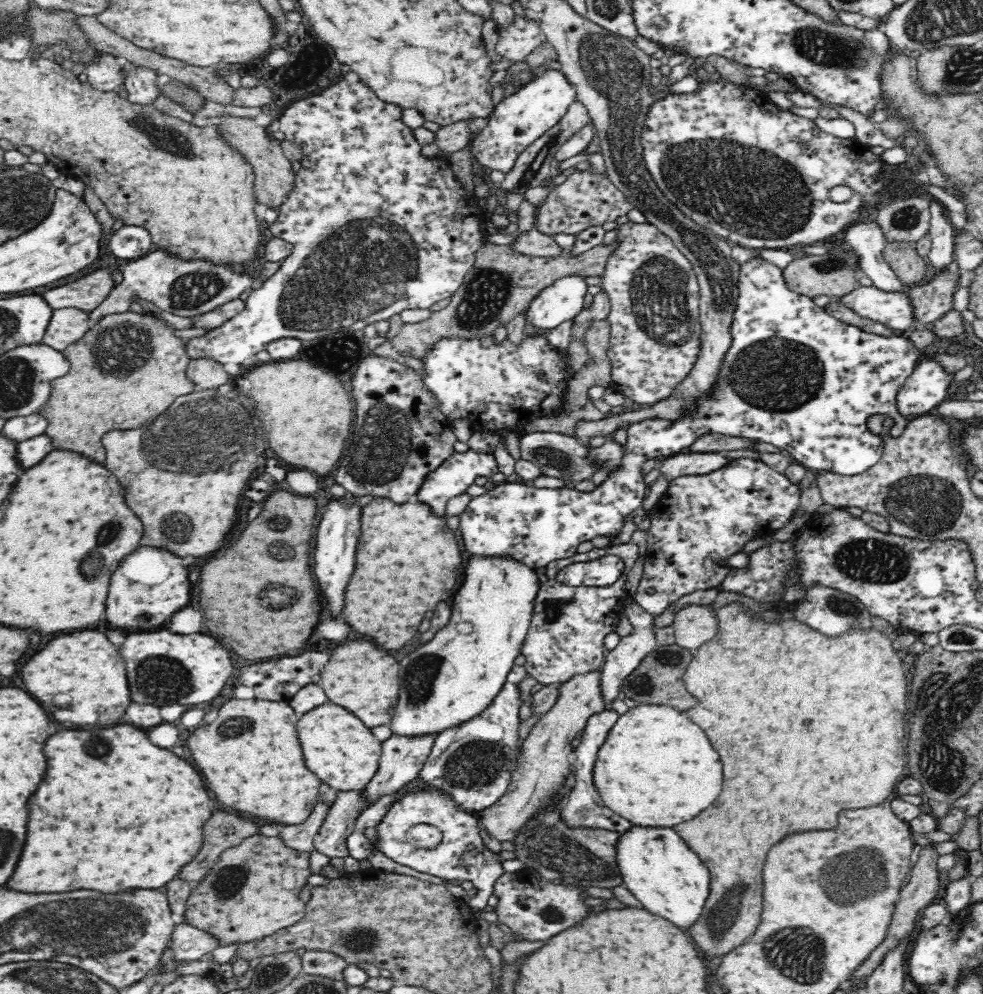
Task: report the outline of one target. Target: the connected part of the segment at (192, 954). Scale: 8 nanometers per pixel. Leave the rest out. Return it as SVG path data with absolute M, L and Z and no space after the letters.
M184 923L176 924L171 940L173 940L171 947L176 961L198 960L207 952L224 946L214 935Z

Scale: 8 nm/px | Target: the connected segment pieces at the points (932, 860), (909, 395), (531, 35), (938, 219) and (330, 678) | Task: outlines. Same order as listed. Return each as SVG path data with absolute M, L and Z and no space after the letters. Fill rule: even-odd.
M930 840L922 849L918 857L918 862L913 864L911 870L911 878L906 886L901 890L899 895L899 902L896 906L896 911L892 915L892 922L890 922L890 928L888 928L888 934L886 939L880 946L877 946L866 960L863 960L863 963L853 972L854 978L866 978L872 974L874 968L878 968L884 960L884 954L888 950L892 950L894 946L899 944L901 939L904 939L911 931L913 930L914 921L918 916L918 912L924 907L928 907L932 900L938 893L939 883L941 881L939 876L938 869L938 858L940 854L936 852L935 849L936 842Z
M930 351L923 353L918 364L916 364L916 368L898 392L897 404L900 415L907 417L910 414L916 416L928 414L940 403L949 399L948 390L950 390L952 383L954 383L953 374L946 372L944 367L935 360L935 356L930 355Z
M514 15L507 26L497 24L497 27L496 53L505 61L524 61L540 44L547 42L540 25L527 15Z
M933 199L931 201L930 242L931 249L926 256L926 264L930 264L935 274L948 270L954 251L957 229L952 227L944 208Z
M352 640L332 650L328 664L322 670L320 684L326 696L358 716L368 728L382 726L392 720L394 706L398 702L398 660L388 652L380 650L372 642ZM390 690L390 692L386 692Z

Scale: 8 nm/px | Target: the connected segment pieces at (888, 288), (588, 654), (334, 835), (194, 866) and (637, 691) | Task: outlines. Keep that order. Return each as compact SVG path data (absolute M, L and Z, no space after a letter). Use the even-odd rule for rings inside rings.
M865 221L864 224L854 223L844 230L844 233L845 242L856 254L859 254L862 272L876 288L889 293L904 292L903 282L896 277L896 273L882 257L887 242L876 221Z
M633 543L610 544L604 548L594 547L588 552L573 554L568 558L549 562L546 568L548 581L541 583L535 605L525 636L521 653L526 657L523 665L529 676L543 685L566 682L576 674L586 674L592 670L601 670L605 664L608 651L603 643L604 637L615 630L617 618L624 613L625 605L631 594L624 587L626 574L638 558L638 546ZM603 556L616 556L624 563L620 578L610 587L568 586L557 581L557 574L574 562L590 562Z
M365 788L338 791L336 800L314 837L314 848L332 860L350 856L347 838L354 832L357 818L376 801L371 802L367 798Z
M216 812L212 818L204 824L204 844L200 852L194 856L190 864L184 866L180 872L182 881L202 881L214 864L218 862L219 856L226 849L238 846L245 838L256 834L260 825L255 819L246 820L240 816L234 816L232 813Z
M676 643L668 646L657 646L632 674L629 674L622 683L621 689L625 696L638 703L670 705L678 710L688 710L698 700L688 694L683 676L690 662L694 659L694 650L682 648Z

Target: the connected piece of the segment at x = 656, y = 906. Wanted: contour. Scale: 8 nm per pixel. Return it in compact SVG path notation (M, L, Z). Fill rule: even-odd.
M632 826L619 834L616 842L616 863L626 888L643 908L658 914L672 924L692 927L710 894L710 874L706 864L684 844L672 828L638 828Z

